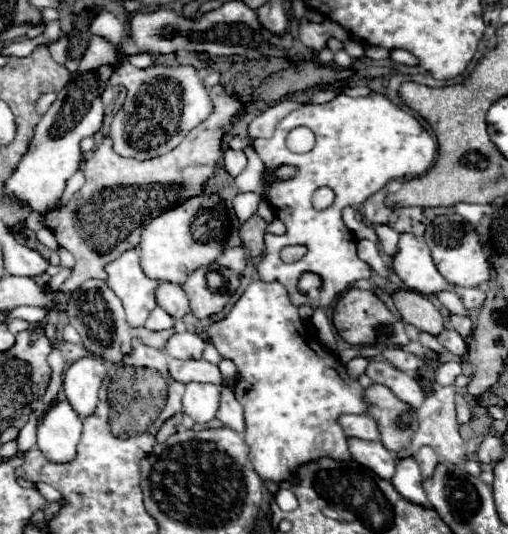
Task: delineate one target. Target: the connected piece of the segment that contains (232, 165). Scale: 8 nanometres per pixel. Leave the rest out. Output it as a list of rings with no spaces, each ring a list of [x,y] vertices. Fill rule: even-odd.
[[[227,148],[225,154],[223,154],[223,164],[225,164],[225,170],[231,174],[231,176],[237,176],[245,166],[247,166],[247,158],[241,150],[231,150]]]

